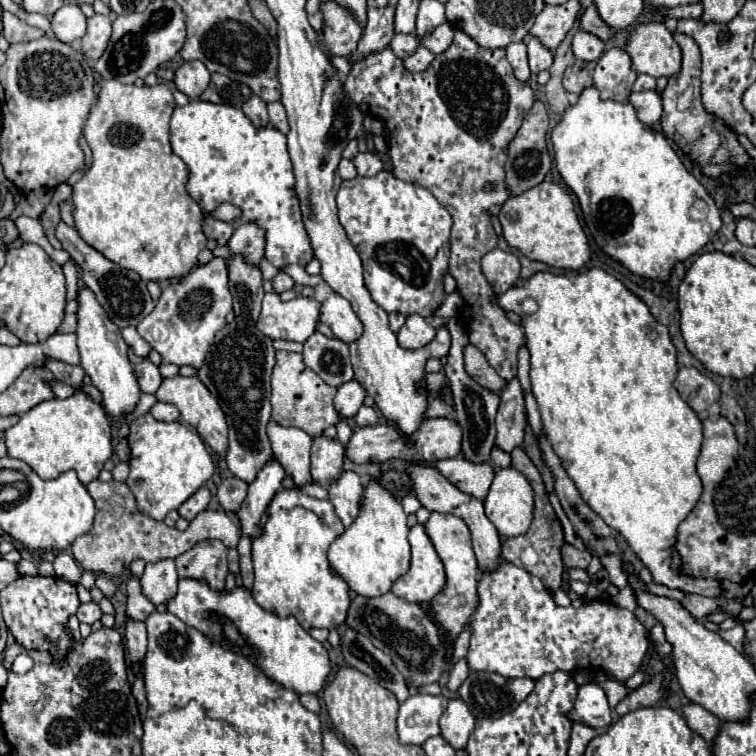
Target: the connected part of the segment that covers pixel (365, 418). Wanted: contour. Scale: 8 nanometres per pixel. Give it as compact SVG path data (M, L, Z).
M361 407L359 409L359 413L355 415L355 423L357 423L357 427L367 427L367 425L375 425L379 419L377 419L377 413L375 413L375 409L373 407Z

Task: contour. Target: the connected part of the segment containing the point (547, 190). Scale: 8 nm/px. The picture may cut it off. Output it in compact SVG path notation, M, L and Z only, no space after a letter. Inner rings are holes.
M543 181L537 187L511 197L501 207L499 221L507 243L533 261L543 261L555 269L579 271L591 259L589 239L579 223L575 205L569 193L553 181Z

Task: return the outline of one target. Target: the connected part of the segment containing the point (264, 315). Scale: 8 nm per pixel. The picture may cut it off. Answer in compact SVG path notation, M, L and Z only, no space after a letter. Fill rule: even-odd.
M265 293L257 327L271 339L305 343L317 331L319 309L321 301L315 297L299 295L283 303L277 293Z

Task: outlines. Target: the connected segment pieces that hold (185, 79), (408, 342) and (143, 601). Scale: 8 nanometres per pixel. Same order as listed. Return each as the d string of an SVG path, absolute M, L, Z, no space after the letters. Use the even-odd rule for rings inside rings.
M185 61L175 71L175 87L189 95L189 99L197 99L209 85L209 71L201 61Z
M409 315L405 325L397 333L399 345L405 349L421 349L427 343L431 343L433 337L435 329L421 315Z
M137 577L127 583L127 617L133 621L145 621L155 611L155 605L141 595L141 585Z

